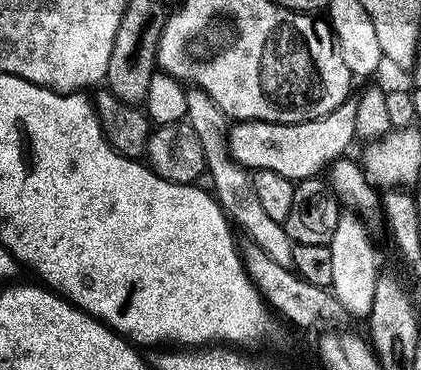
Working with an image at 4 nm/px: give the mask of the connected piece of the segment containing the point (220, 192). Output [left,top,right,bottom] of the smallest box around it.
[187,88,296,269]

